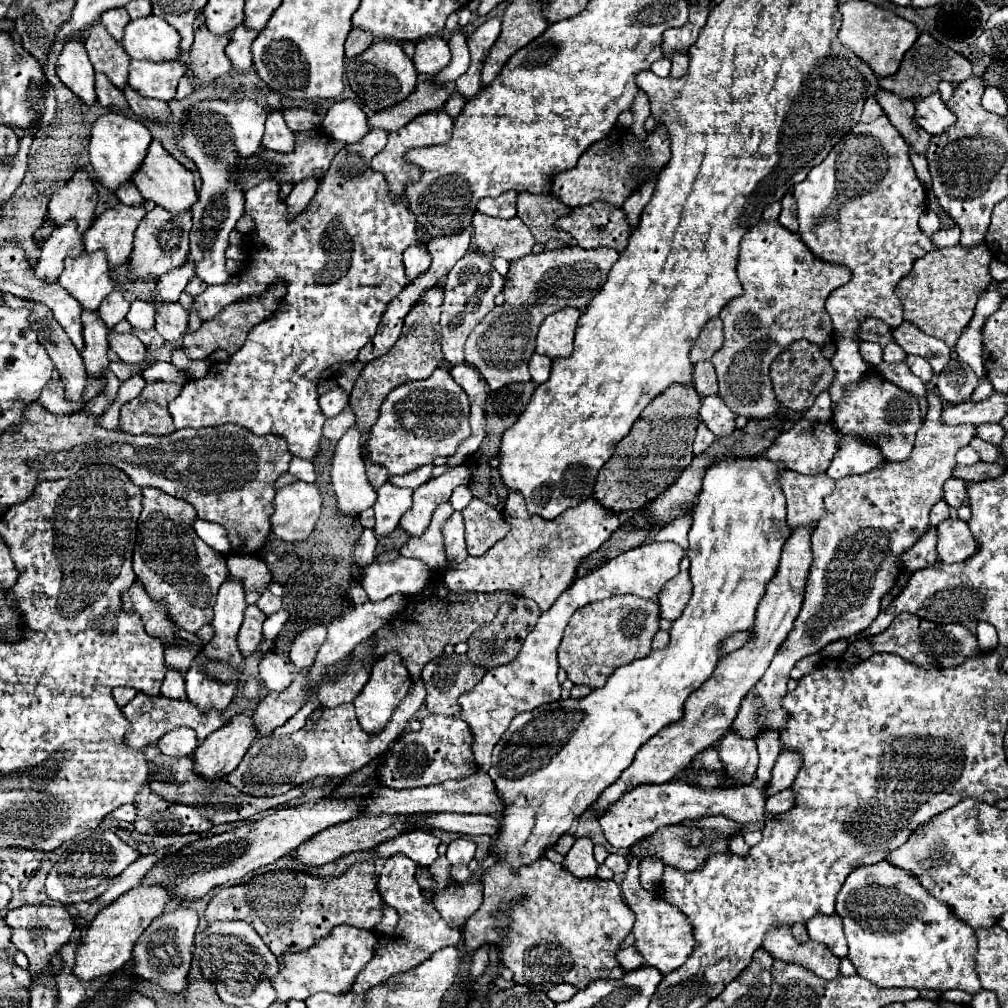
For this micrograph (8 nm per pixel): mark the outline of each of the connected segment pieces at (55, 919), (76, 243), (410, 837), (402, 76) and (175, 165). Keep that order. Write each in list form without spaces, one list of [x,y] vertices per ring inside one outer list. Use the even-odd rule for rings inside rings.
[[[53,904],[53,906],[21,906],[11,910],[5,916],[5,922],[13,928],[11,942],[17,950],[21,950],[29,958],[31,966],[31,978],[43,980],[43,984],[51,984],[51,972],[47,960],[51,958],[51,952],[57,952],[73,934],[75,930],[75,918],[67,912],[65,906]]]
[[[73,222],[55,228],[49,240],[45,242],[37,264],[33,266],[33,274],[43,282],[55,282],[59,272],[63,270],[63,260],[67,256],[77,256],[83,252],[83,236],[75,230]]]
[[[411,830],[411,832],[405,832],[405,834],[393,838],[393,840],[379,844],[377,852],[383,858],[389,858],[393,854],[405,854],[407,858],[411,858],[419,866],[431,866],[433,860],[439,856],[437,854],[439,842],[441,840],[437,836],[433,836],[431,832]]]
[[[377,42],[363,54],[345,60],[345,74],[351,90],[369,112],[379,112],[403,102],[417,86],[417,70],[411,58],[401,50],[399,42]]]
[[[153,140],[147,152],[147,158],[143,160],[141,170],[135,174],[133,184],[143,192],[145,200],[155,202],[157,206],[165,208],[171,214],[189,212],[191,206],[197,202],[197,192],[193,186],[193,172],[189,172],[185,166],[181,166],[163,146],[159,140]]]

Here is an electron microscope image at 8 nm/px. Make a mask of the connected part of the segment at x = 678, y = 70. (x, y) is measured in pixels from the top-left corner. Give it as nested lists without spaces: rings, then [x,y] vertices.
[[[677,52],[677,54],[673,54],[671,62],[673,62],[673,68],[671,68],[671,76],[673,76],[673,78],[687,74],[687,66],[689,66],[689,54]]]

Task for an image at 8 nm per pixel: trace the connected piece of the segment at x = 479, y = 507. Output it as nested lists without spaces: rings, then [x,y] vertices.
[[[473,498],[461,514],[465,518],[465,540],[471,556],[485,554],[509,530],[503,516],[479,498]]]

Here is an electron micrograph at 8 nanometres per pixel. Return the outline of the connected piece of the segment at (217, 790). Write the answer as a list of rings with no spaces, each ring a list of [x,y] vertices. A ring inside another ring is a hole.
[[[147,746],[145,756],[147,756],[147,766],[149,766],[149,788],[157,796],[163,796],[163,800],[175,800],[175,804],[191,804],[191,808],[199,808],[199,812],[203,812],[203,816],[207,816],[211,820],[211,824],[247,820],[261,810],[269,810],[279,804],[287,804],[295,796],[303,794],[301,788],[291,788],[289,792],[285,792],[281,796],[271,796],[271,798],[247,796],[247,794],[241,794],[227,780],[203,780],[203,776],[195,774],[195,770],[193,770],[193,766],[195,766],[193,756],[173,758],[173,756],[159,752],[157,746]]]

